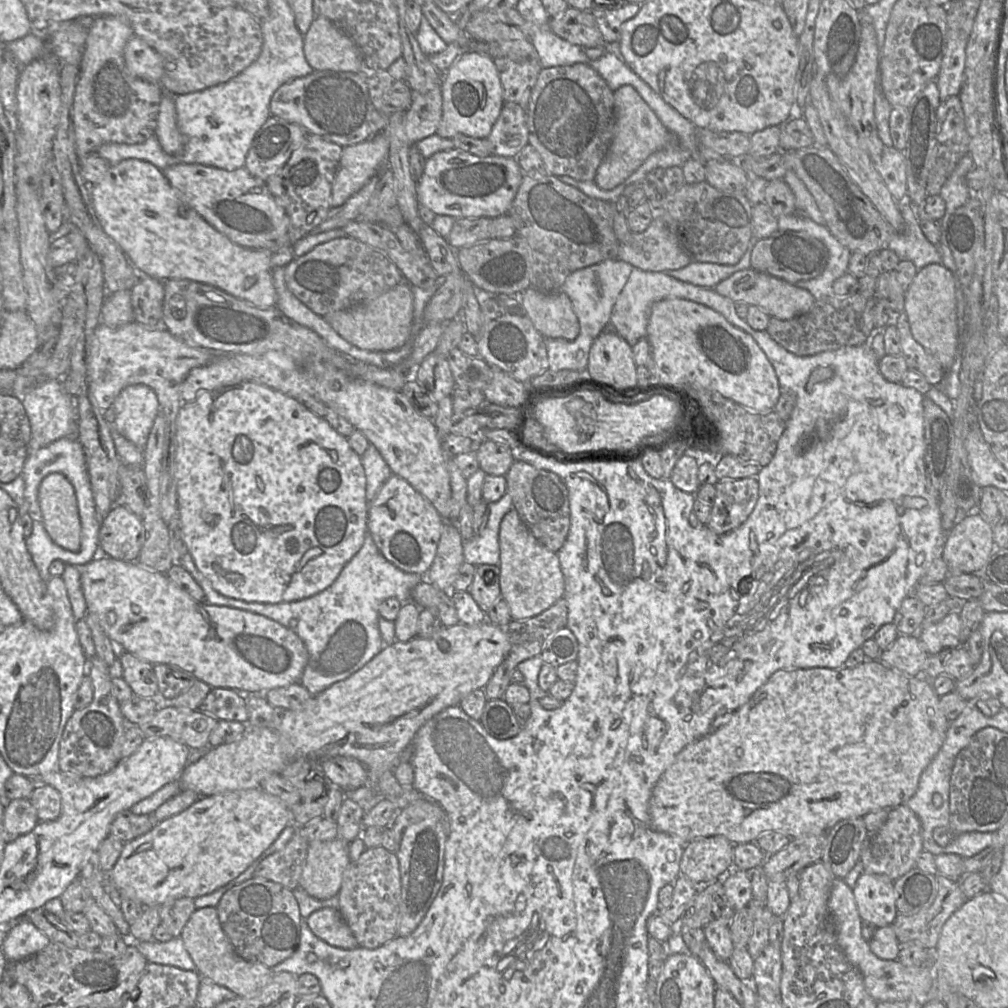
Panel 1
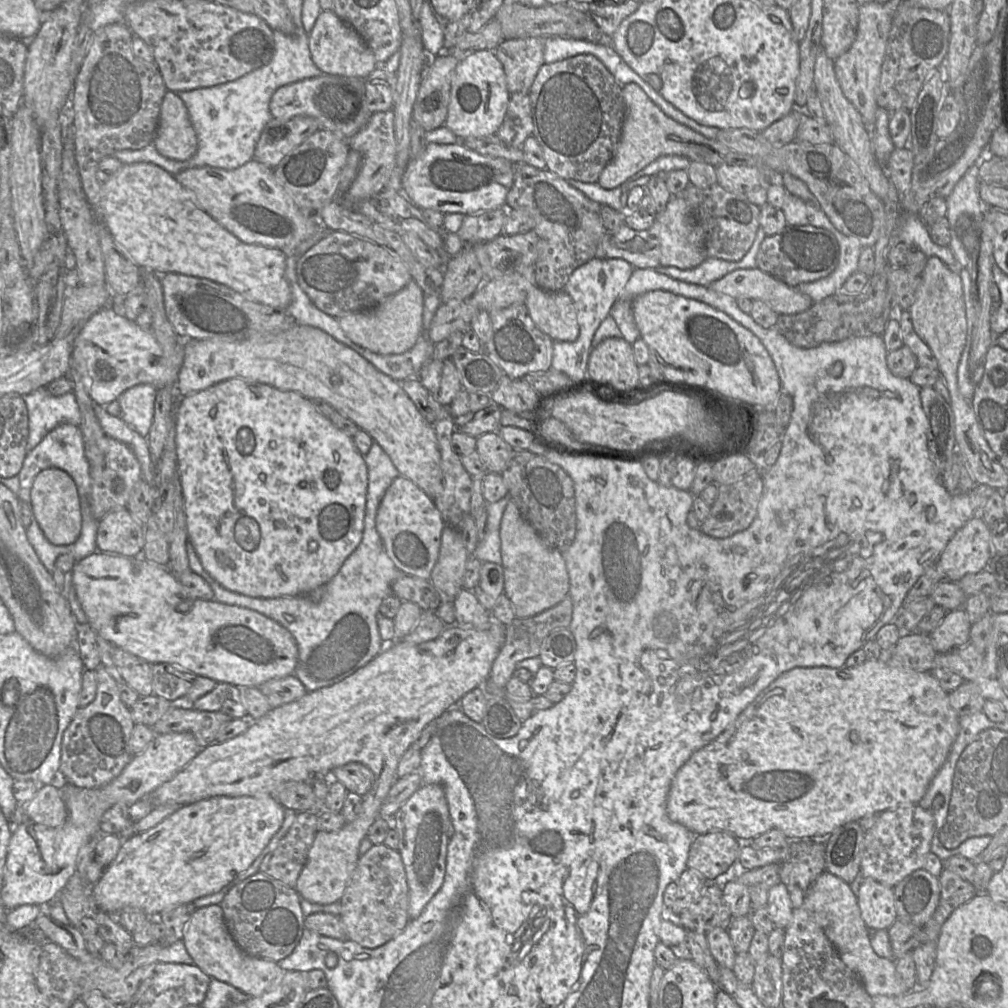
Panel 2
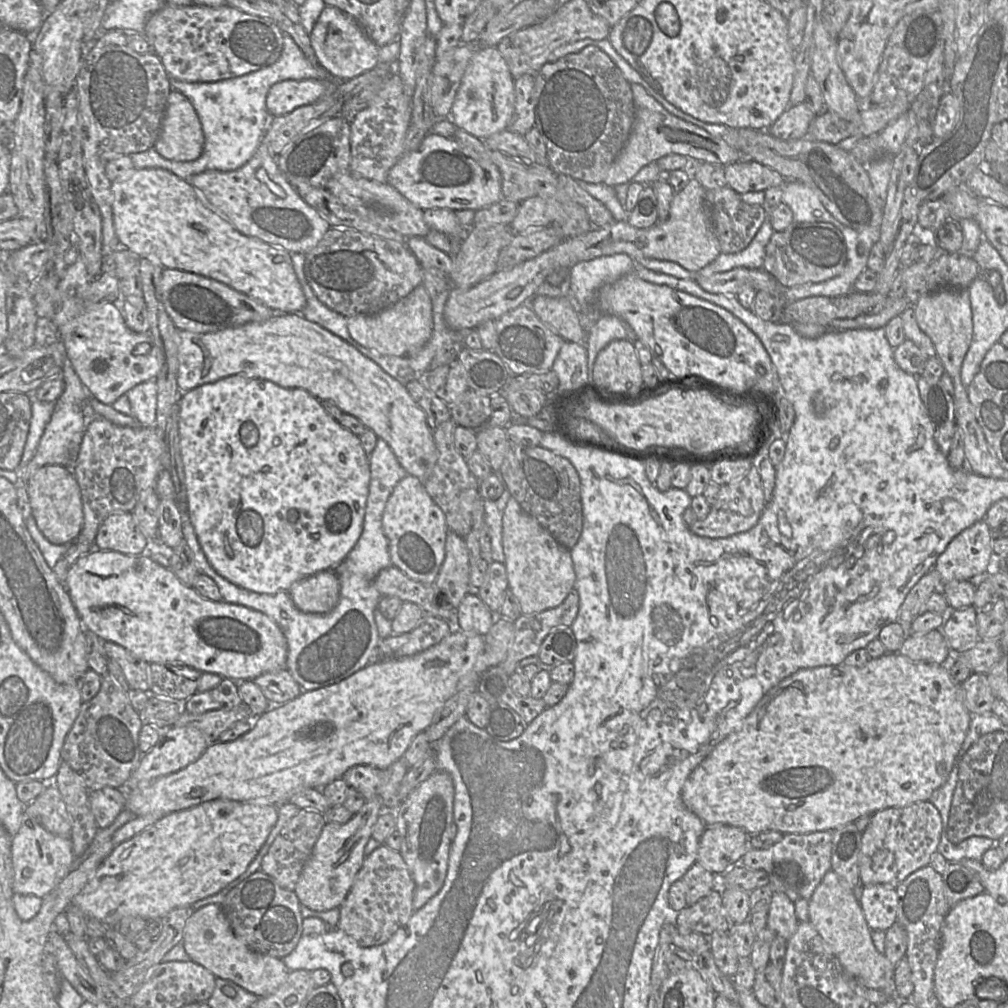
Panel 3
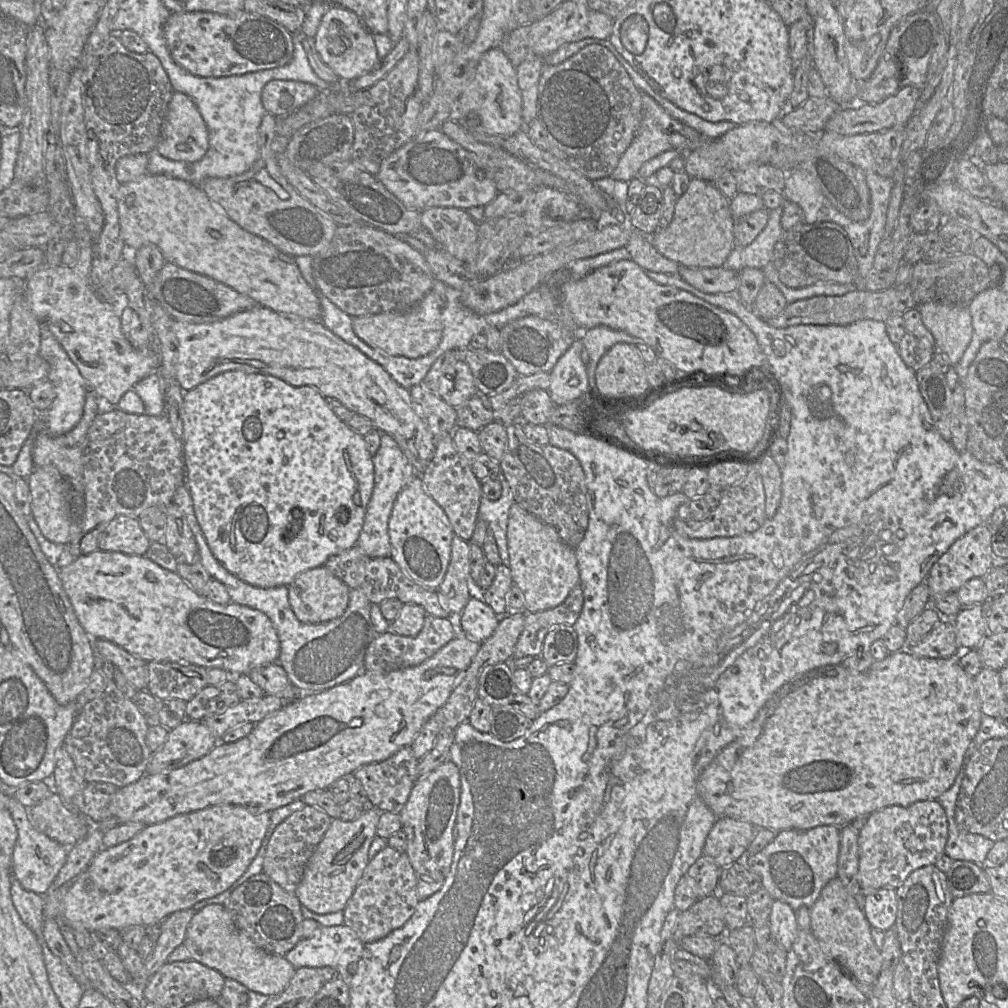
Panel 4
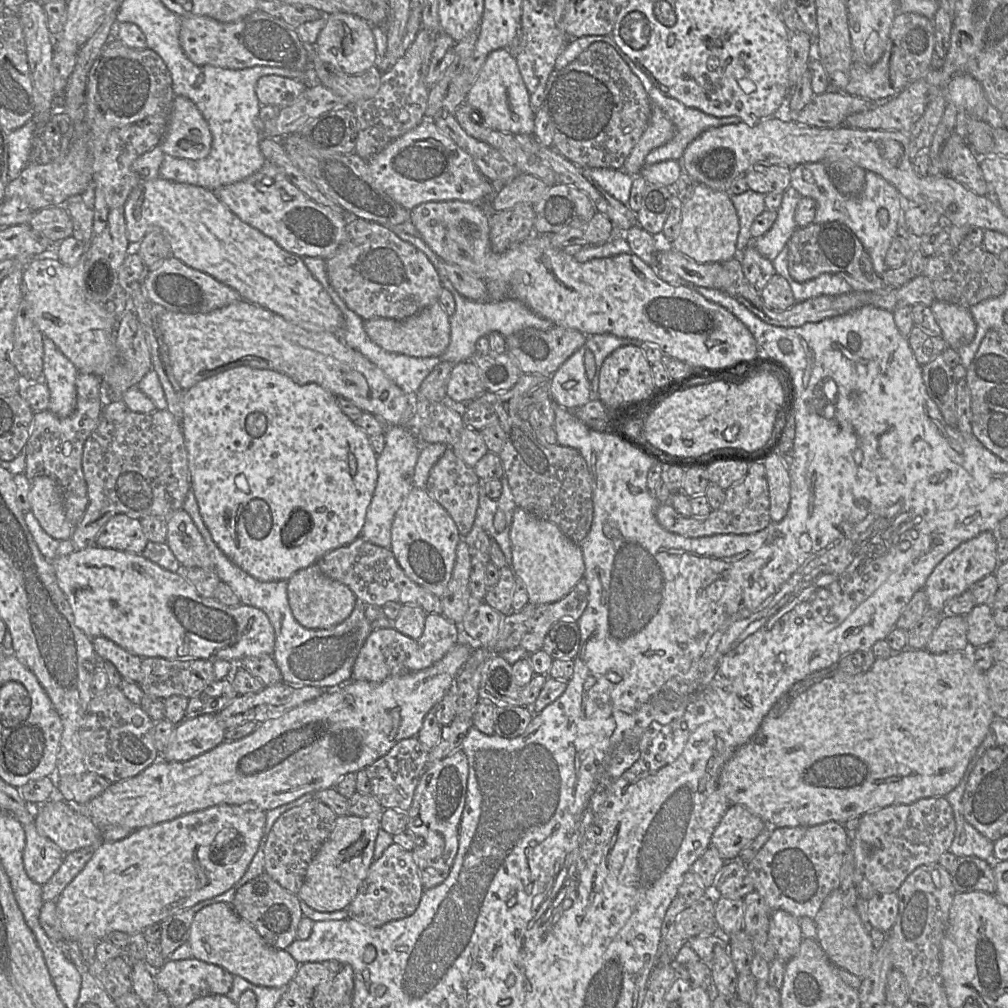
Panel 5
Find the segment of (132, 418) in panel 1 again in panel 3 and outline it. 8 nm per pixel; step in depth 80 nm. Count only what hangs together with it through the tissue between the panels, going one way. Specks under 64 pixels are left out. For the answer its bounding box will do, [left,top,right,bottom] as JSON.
[125,380,158,427]

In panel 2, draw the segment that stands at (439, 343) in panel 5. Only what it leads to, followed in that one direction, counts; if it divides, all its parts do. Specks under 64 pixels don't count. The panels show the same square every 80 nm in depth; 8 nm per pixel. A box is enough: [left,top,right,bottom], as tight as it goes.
[337,279,424,354]

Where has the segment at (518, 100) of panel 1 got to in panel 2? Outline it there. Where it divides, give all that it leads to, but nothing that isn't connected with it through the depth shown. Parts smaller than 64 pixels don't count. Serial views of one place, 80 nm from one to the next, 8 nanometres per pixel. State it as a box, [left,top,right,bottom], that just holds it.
[494,37,544,94]

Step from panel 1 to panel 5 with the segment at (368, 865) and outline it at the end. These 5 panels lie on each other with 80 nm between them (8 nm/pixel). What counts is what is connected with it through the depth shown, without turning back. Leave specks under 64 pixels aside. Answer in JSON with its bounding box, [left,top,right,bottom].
[346,843,423,927]

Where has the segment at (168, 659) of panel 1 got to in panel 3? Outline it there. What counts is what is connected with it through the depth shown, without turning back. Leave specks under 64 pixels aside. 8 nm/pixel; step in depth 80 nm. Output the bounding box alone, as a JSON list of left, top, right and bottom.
[64,548,288,681]

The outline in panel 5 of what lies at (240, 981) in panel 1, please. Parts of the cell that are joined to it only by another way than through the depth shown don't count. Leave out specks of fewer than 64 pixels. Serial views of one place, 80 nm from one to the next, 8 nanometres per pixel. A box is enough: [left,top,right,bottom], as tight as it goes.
[188,902,300,986]

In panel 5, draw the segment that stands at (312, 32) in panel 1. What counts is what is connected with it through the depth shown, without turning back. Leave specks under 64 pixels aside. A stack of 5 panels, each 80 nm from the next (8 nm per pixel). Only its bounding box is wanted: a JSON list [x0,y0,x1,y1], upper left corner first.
[315,13,379,75]

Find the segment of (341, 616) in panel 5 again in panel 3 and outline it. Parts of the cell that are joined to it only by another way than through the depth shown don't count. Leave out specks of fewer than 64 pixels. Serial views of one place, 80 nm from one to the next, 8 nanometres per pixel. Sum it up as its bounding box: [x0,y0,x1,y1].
[289,570,340,614]

